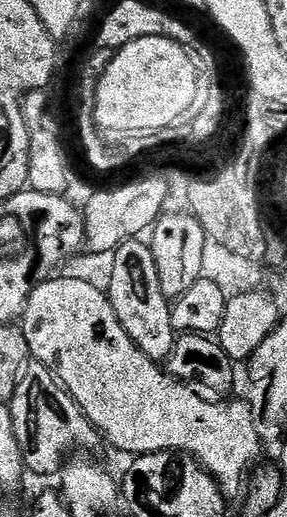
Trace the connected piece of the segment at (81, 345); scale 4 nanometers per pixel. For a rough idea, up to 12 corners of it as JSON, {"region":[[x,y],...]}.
{"region":[[82,277],[37,282],[20,328],[120,452],[187,453],[227,499],[253,411],[128,339]]}

